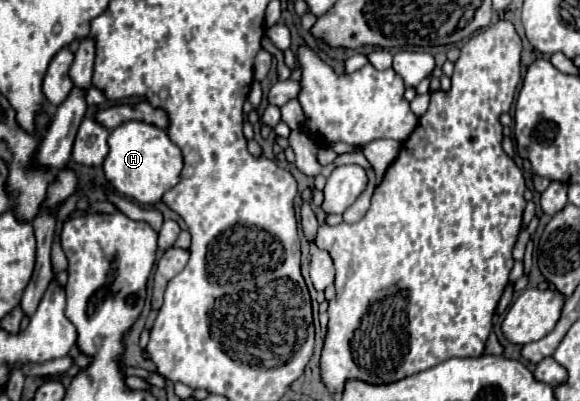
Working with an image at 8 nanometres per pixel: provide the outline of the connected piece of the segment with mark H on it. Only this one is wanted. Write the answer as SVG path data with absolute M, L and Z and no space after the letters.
M126 121L118 125L108 137L110 153L104 159L104 173L110 185L128 199L138 203L156 203L162 195L180 181L182 153L168 139L166 131L144 121Z

